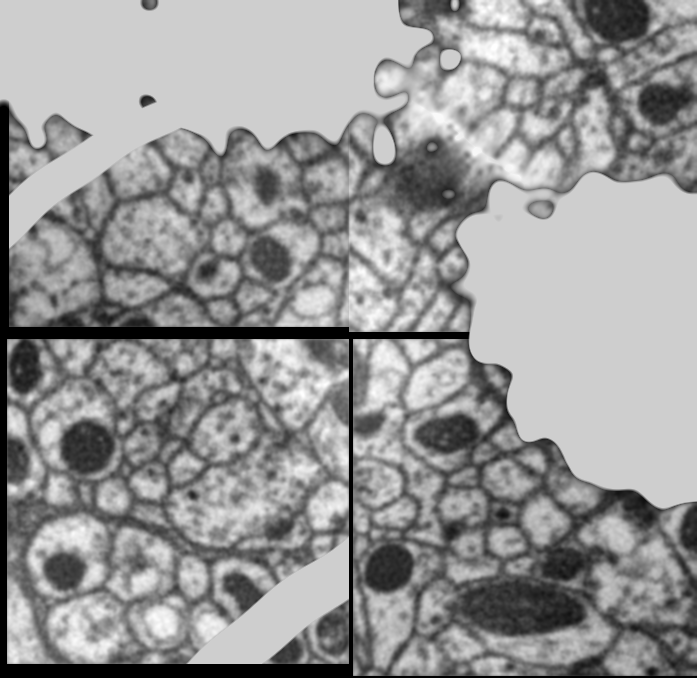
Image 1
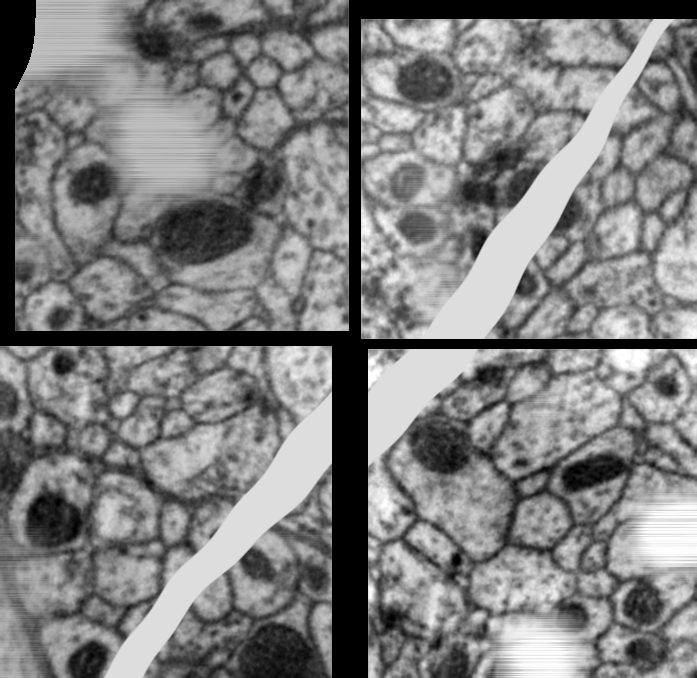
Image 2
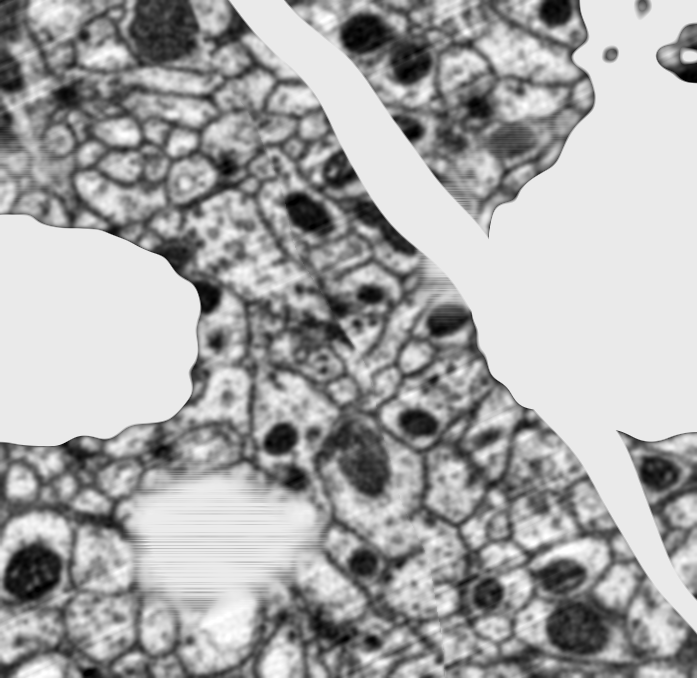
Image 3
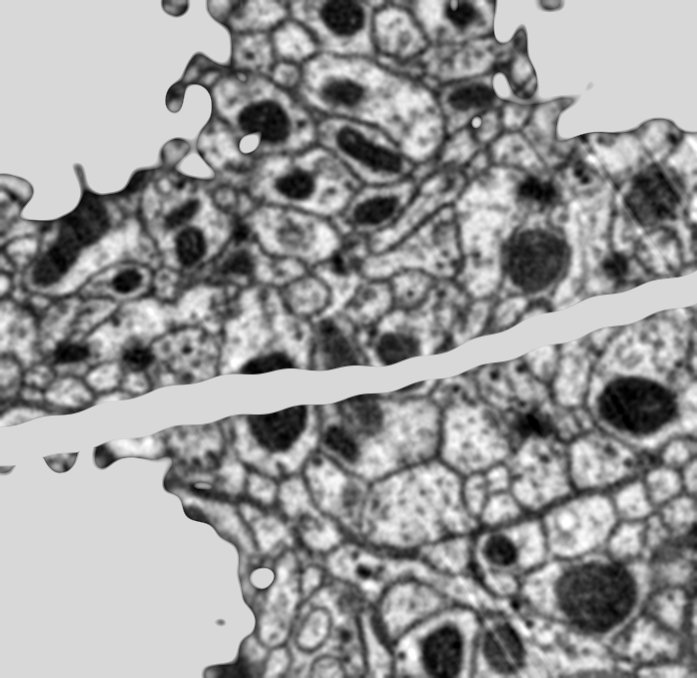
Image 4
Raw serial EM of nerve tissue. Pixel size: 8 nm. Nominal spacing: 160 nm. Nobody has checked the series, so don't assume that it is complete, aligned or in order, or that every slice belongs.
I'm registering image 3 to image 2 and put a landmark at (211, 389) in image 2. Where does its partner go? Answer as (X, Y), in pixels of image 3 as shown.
(191, 439)

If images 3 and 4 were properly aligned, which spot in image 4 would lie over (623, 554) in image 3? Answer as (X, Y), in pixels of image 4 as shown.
(623, 517)

